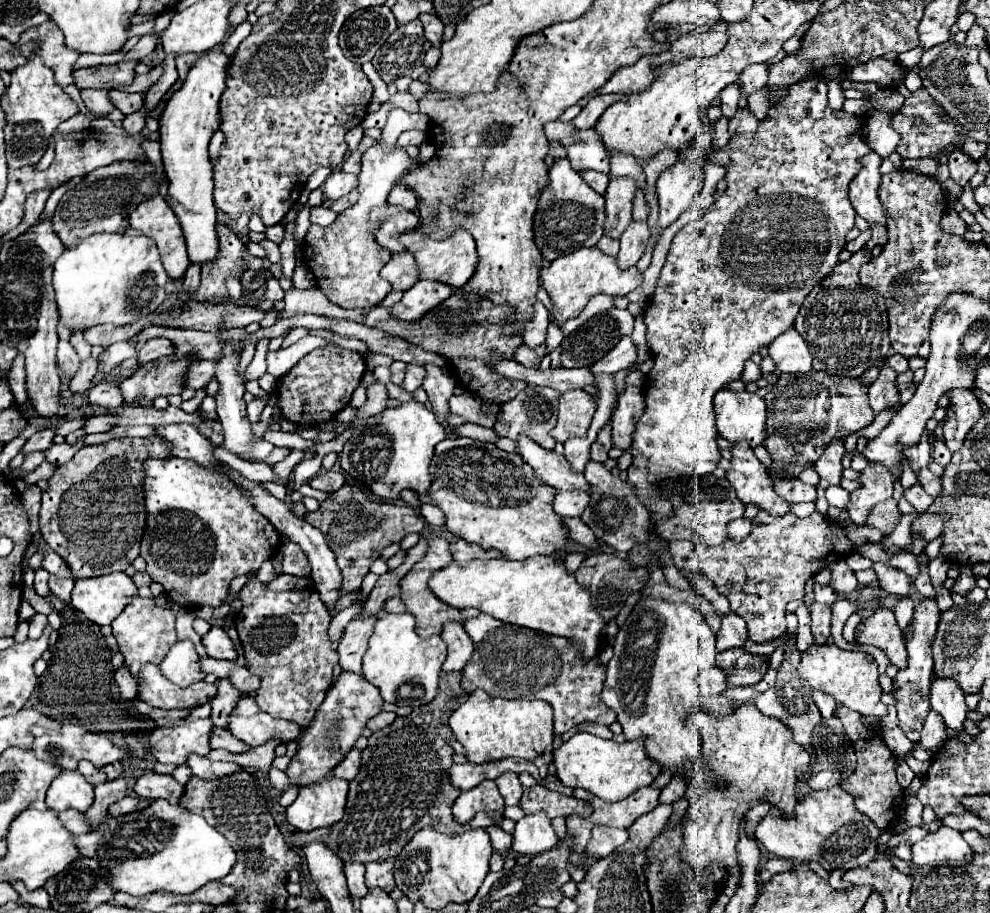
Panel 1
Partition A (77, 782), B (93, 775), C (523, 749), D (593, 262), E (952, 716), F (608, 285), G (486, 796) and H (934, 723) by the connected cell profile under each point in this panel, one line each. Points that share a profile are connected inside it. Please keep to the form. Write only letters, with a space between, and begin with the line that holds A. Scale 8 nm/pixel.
A
B
C
D F
E
G
H

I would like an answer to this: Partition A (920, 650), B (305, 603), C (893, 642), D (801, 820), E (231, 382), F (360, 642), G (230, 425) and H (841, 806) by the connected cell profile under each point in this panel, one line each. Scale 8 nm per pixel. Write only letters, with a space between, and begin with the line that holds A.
A
B
C
D H
E G
F

